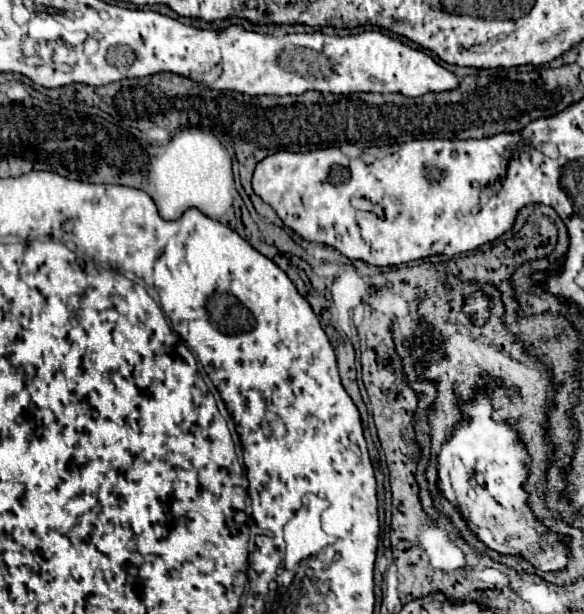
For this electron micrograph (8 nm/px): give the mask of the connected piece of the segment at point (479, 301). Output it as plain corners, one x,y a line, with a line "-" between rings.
480,291
478,293
472,293
470,299
464,303
464,311
474,313
476,323
482,325
488,319
488,295
484,295

